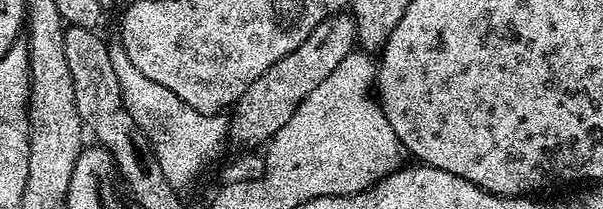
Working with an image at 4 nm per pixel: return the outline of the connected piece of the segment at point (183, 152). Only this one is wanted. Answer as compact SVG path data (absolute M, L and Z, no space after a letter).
M108 35L105 42L107 56L110 57L115 76L118 77L124 107L131 112L132 119L149 139L167 182L176 190L183 189L182 187L193 181L204 168L207 162L206 154L213 155L222 146L226 136L230 135L231 124L228 117L222 113L201 113L185 101L179 100L169 88L164 88L163 84L148 79L131 63L120 35Z

